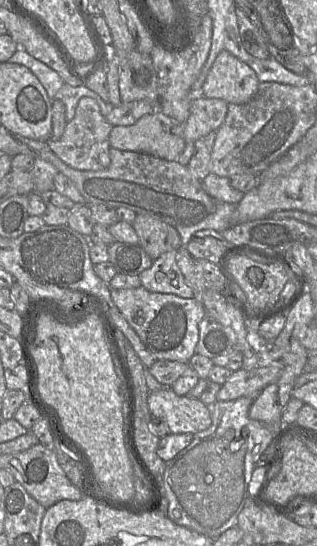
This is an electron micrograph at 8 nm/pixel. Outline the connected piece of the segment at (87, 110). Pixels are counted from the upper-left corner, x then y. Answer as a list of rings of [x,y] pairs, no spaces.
[[[82,97],[73,119],[67,122],[59,140],[47,141],[53,153],[66,165],[77,170],[104,170],[110,165],[109,134],[113,126],[101,114],[98,103],[90,97]]]

